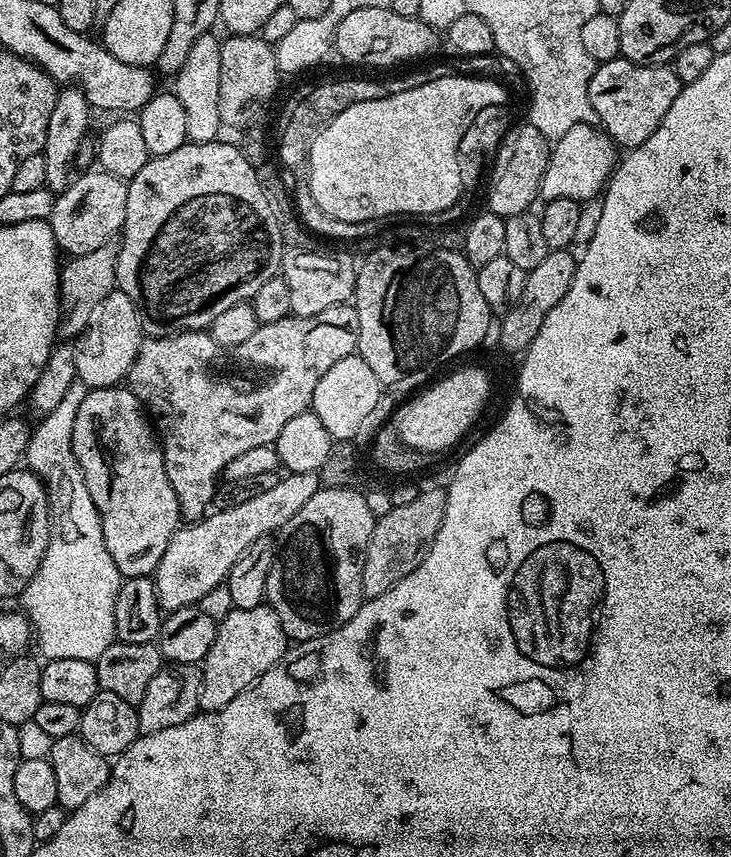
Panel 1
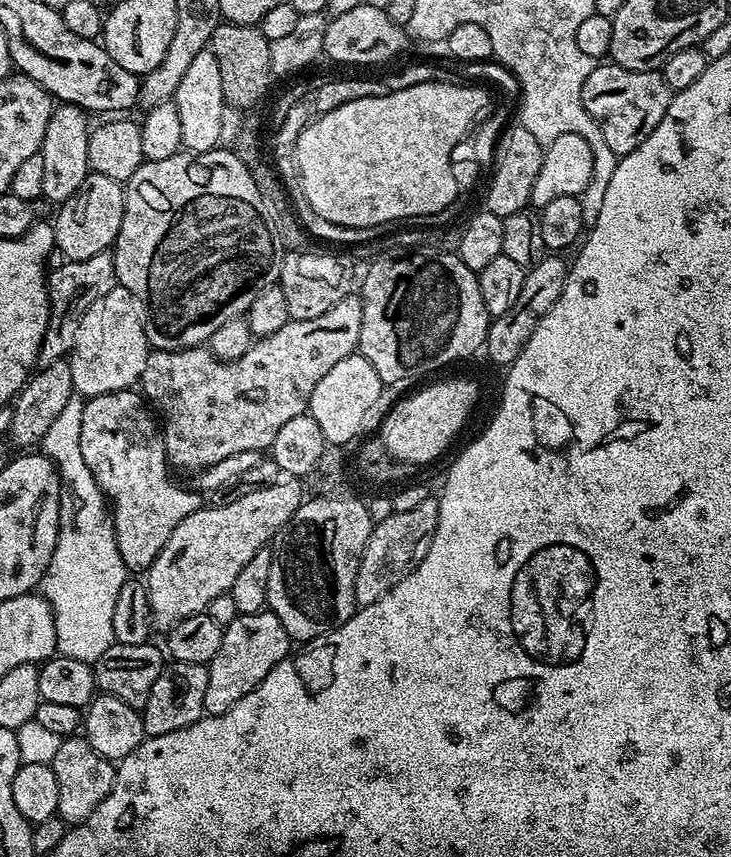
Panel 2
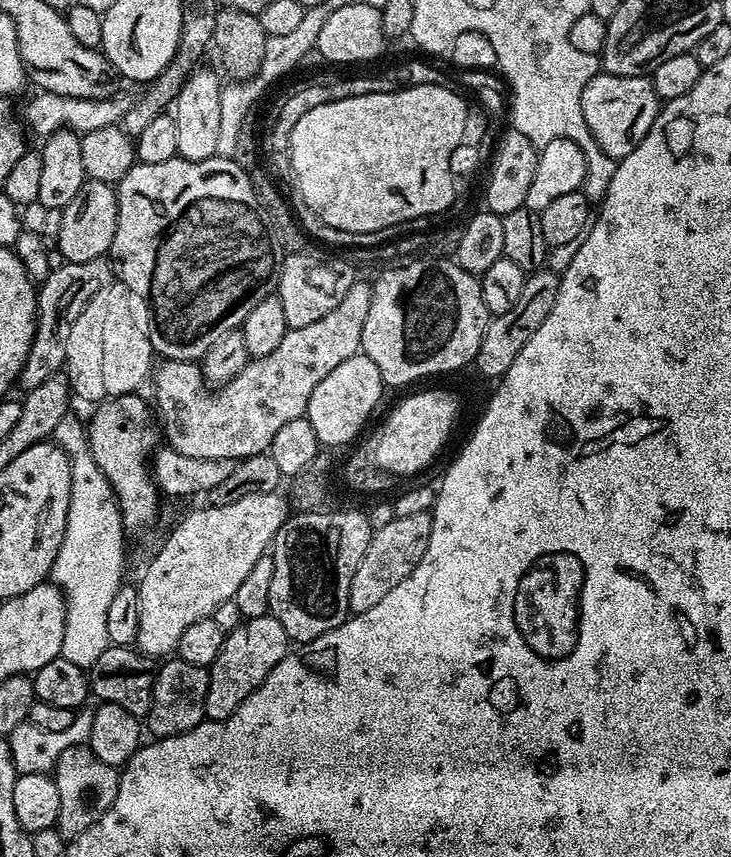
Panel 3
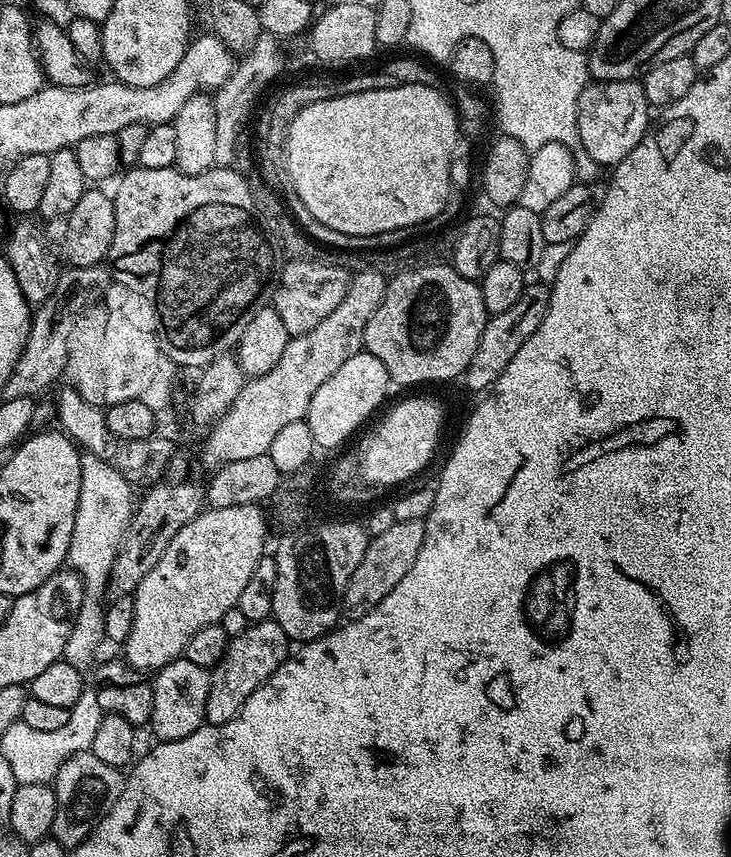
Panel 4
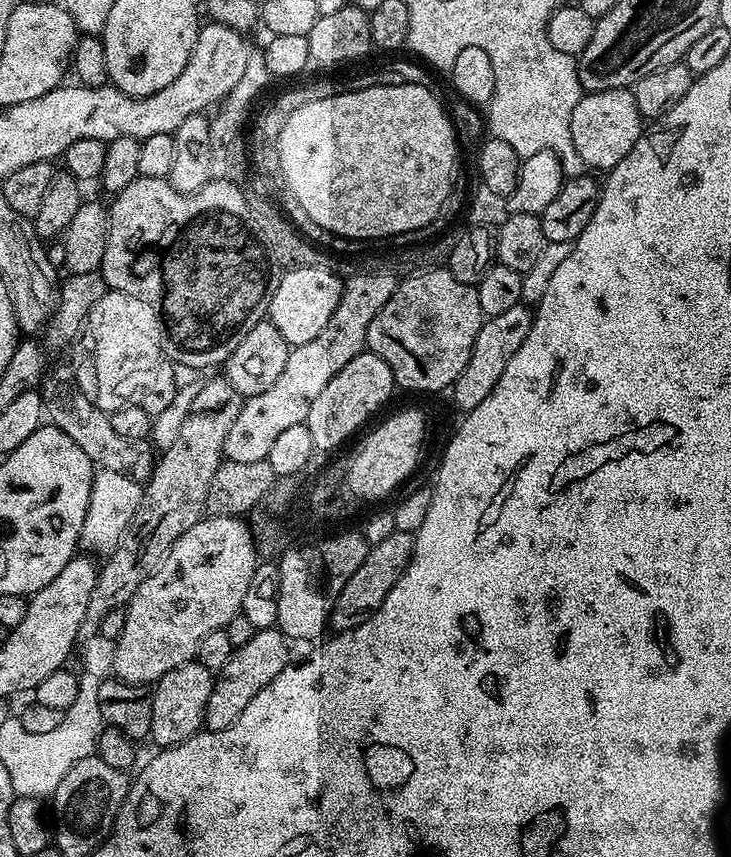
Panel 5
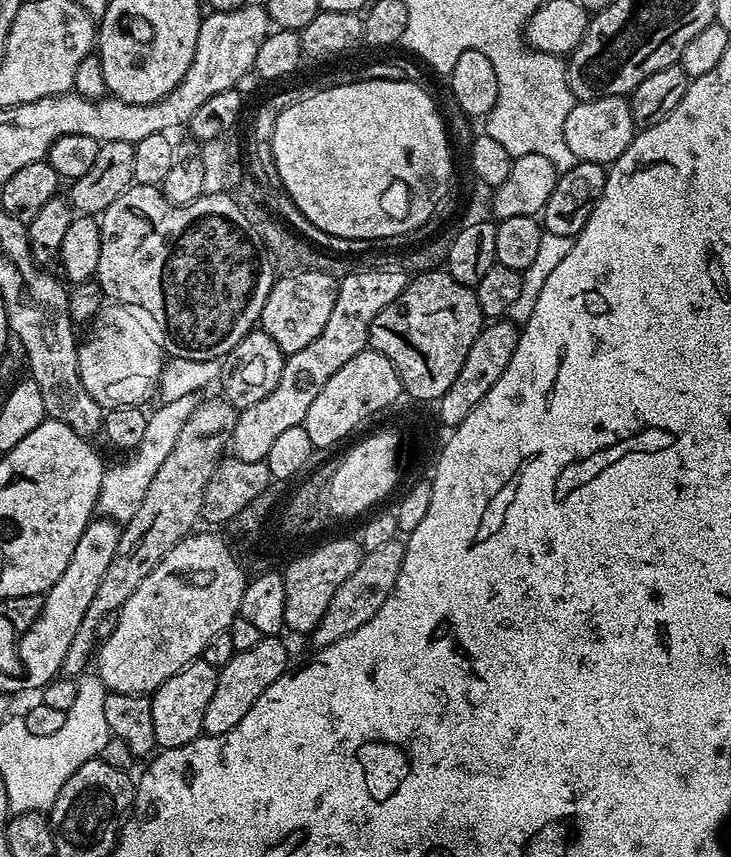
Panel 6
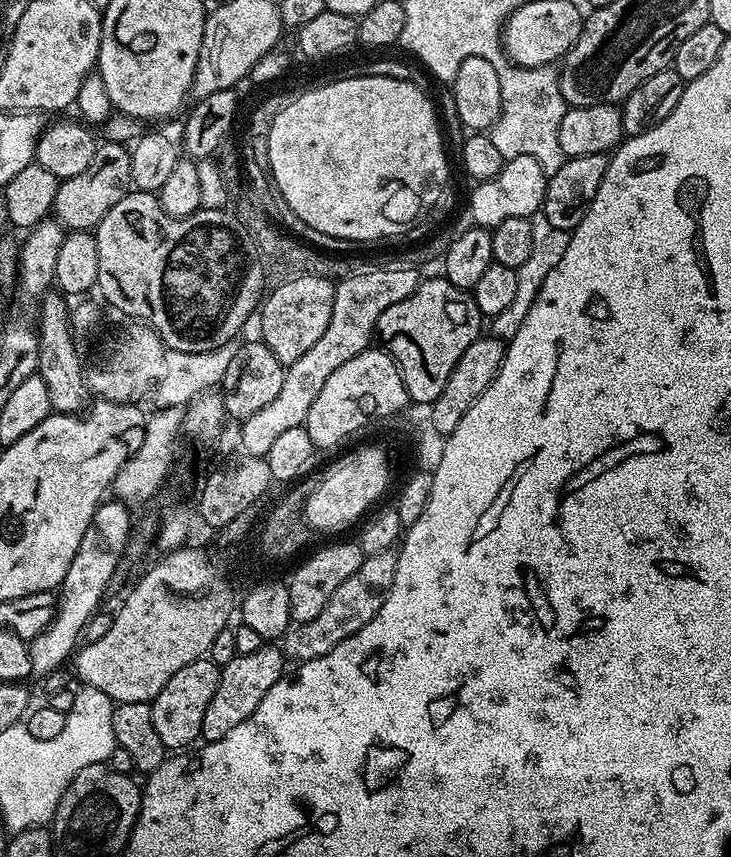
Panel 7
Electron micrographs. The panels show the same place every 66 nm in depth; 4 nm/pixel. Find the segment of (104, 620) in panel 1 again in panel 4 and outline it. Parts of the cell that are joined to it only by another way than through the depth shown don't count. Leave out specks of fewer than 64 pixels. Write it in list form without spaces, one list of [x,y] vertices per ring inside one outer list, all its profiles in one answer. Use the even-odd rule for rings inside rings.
[[[84,452],[80,458],[80,493],[78,494],[78,514],[74,514],[74,534],[70,538],[70,550],[66,561],[71,571],[84,580],[84,601],[74,614],[72,633],[64,647],[62,659],[70,662],[79,672],[87,673],[97,663],[96,655],[104,639],[104,608],[100,604],[100,592],[108,587],[110,566],[114,566],[114,554],[132,521],[134,486],[118,470],[94,454]]]

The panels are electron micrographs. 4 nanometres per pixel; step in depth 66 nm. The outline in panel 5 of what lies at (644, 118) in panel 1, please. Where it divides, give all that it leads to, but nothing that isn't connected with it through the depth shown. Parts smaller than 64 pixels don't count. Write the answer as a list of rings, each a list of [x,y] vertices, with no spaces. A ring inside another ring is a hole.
[[[631,88],[584,92],[578,106],[574,106],[574,114],[570,114],[570,138],[585,169],[611,170],[618,166],[618,162],[622,162],[622,158],[626,158],[626,154],[630,154],[634,142],[638,142],[642,134],[640,124],[642,125],[642,117]]]

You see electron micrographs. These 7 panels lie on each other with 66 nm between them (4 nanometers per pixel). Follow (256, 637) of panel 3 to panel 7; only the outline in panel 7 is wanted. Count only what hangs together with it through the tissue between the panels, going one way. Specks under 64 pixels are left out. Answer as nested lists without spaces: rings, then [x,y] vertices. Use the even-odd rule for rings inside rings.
[[[265,646],[253,650],[251,654],[237,655],[222,665],[218,690],[214,690],[214,698],[210,698],[210,706],[202,717],[201,737],[211,742],[223,738],[229,730],[234,730],[238,722],[246,722],[246,718],[250,718],[250,714],[258,710],[258,702],[266,698],[270,686],[274,686],[274,682],[278,682],[285,675],[284,664],[286,665],[286,657],[279,647]]]

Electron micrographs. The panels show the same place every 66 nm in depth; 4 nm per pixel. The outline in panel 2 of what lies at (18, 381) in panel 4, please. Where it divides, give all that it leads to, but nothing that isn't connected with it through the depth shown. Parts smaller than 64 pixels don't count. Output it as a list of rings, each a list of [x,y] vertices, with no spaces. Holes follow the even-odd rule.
[[[111,251],[102,254],[94,254],[94,258],[86,258],[85,260],[69,260],[61,263],[61,268],[56,268],[47,273],[48,277],[48,329],[44,335],[44,341],[40,347],[39,367],[44,368],[50,366],[52,362],[58,362],[65,359],[72,350],[74,342],[74,330],[78,330],[78,322],[82,318],[82,314],[86,314],[86,310],[98,298],[102,298],[106,294],[110,294],[112,288],[117,287],[116,267],[112,261]]]

